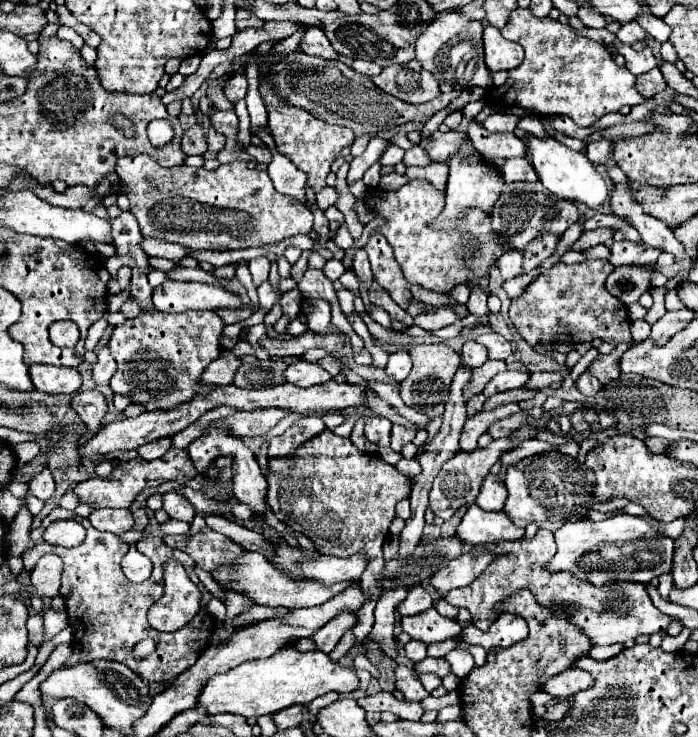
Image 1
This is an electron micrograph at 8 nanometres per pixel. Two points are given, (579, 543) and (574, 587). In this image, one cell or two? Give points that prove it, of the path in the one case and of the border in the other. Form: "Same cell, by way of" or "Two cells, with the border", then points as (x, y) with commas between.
Two cells, with the border (549, 570), (551, 570), (552, 572), (568, 571), (569, 573), (574, 574), (576, 578), (588, 579), (592, 584), (594, 584), (594, 586), (602, 586)

